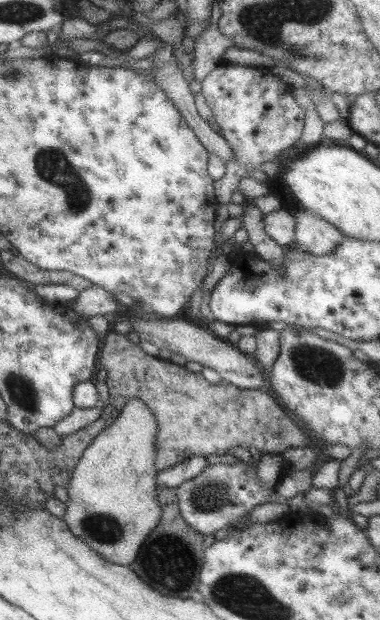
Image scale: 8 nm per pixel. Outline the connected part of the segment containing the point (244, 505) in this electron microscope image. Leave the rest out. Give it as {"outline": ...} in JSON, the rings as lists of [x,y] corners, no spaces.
{"outline":[[[257,456],[252,462],[238,460],[236,463],[206,464],[202,472],[191,480],[179,484],[175,489],[178,511],[187,526],[200,534],[214,534],[226,526],[239,528],[244,523],[250,510],[258,504],[266,504],[270,495],[276,494],[274,487],[266,489],[256,479]]]}

